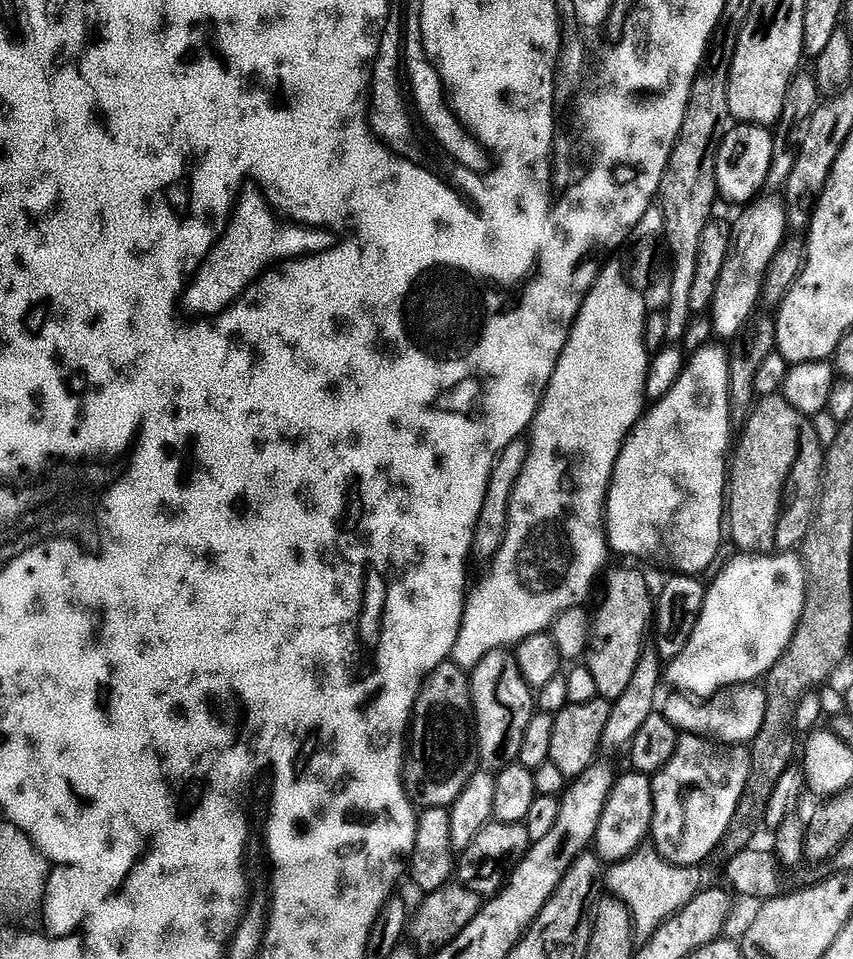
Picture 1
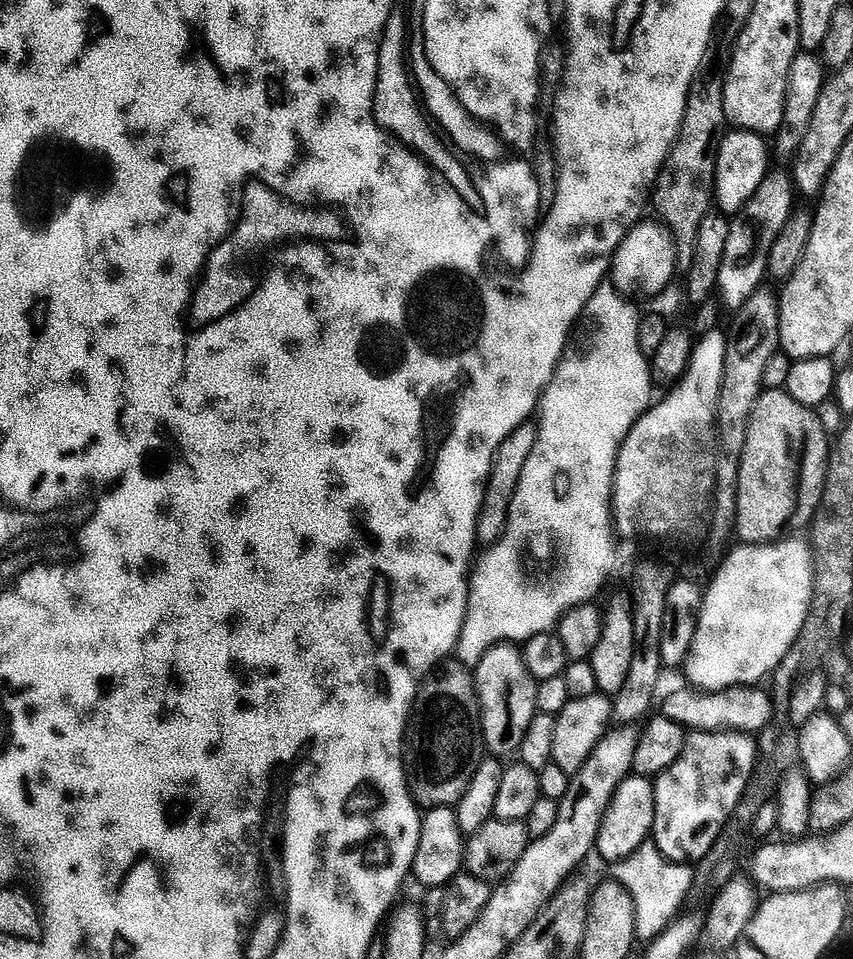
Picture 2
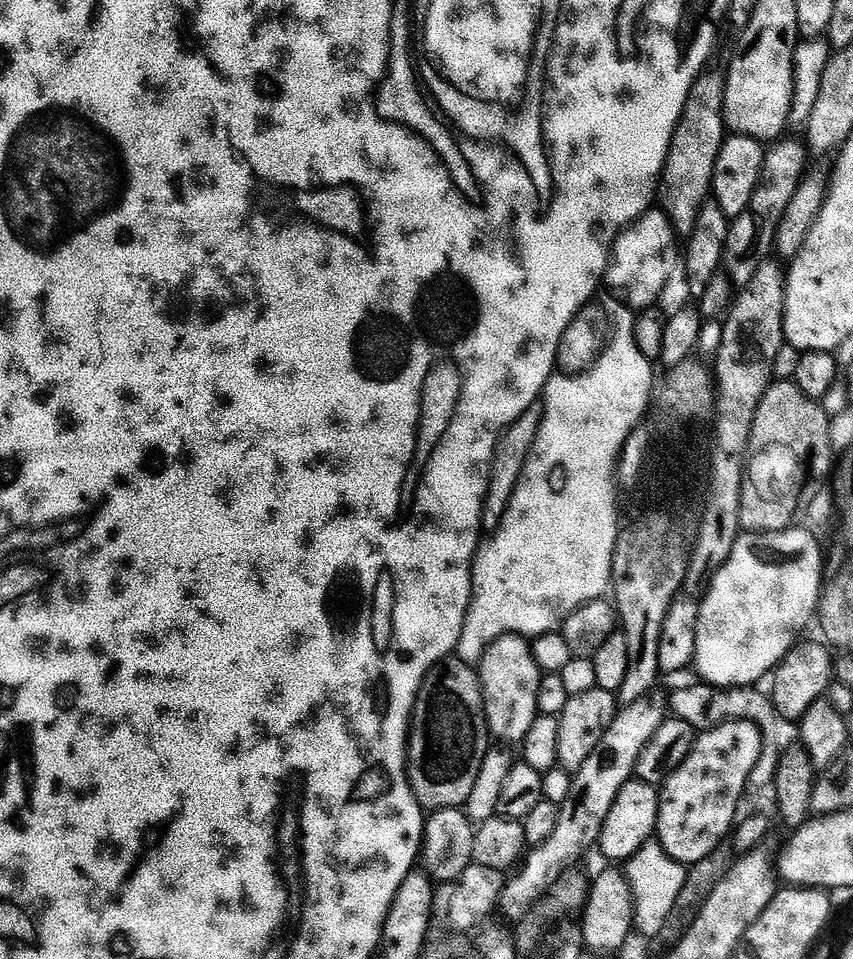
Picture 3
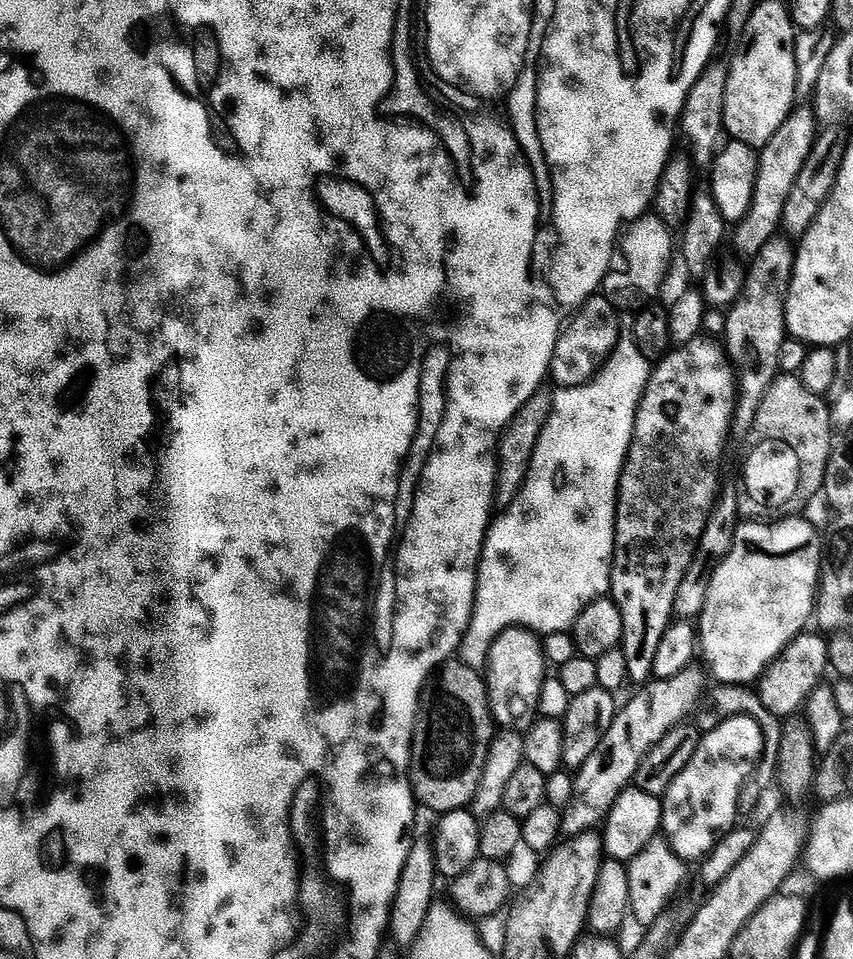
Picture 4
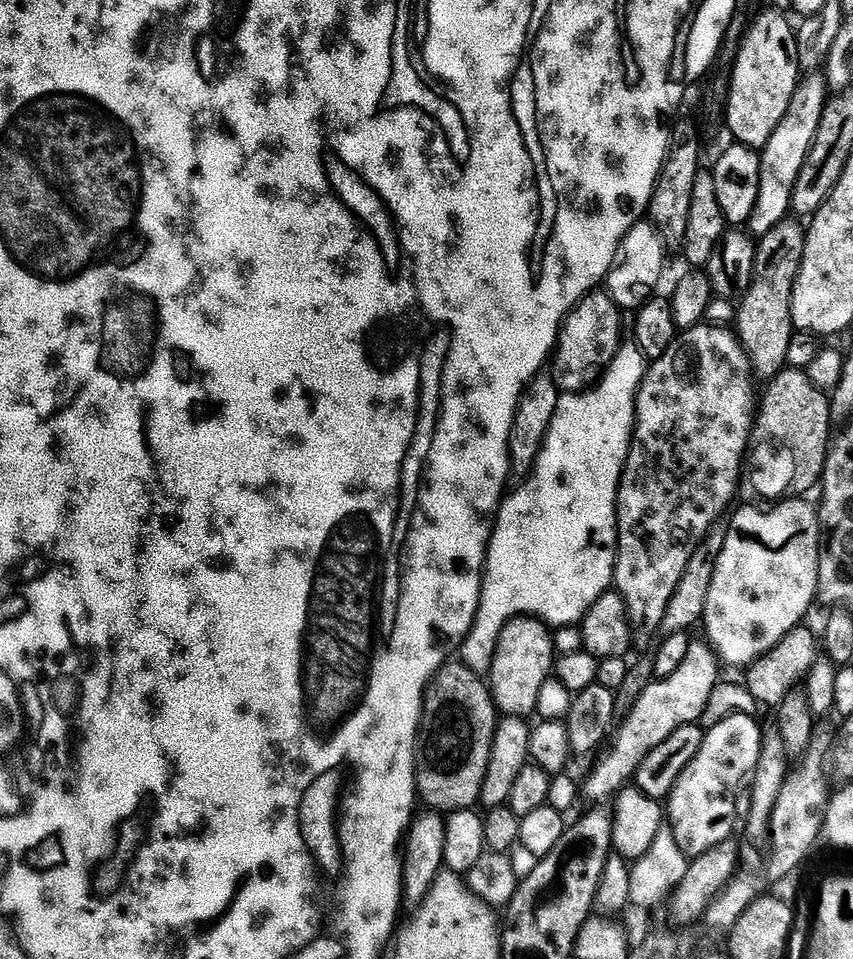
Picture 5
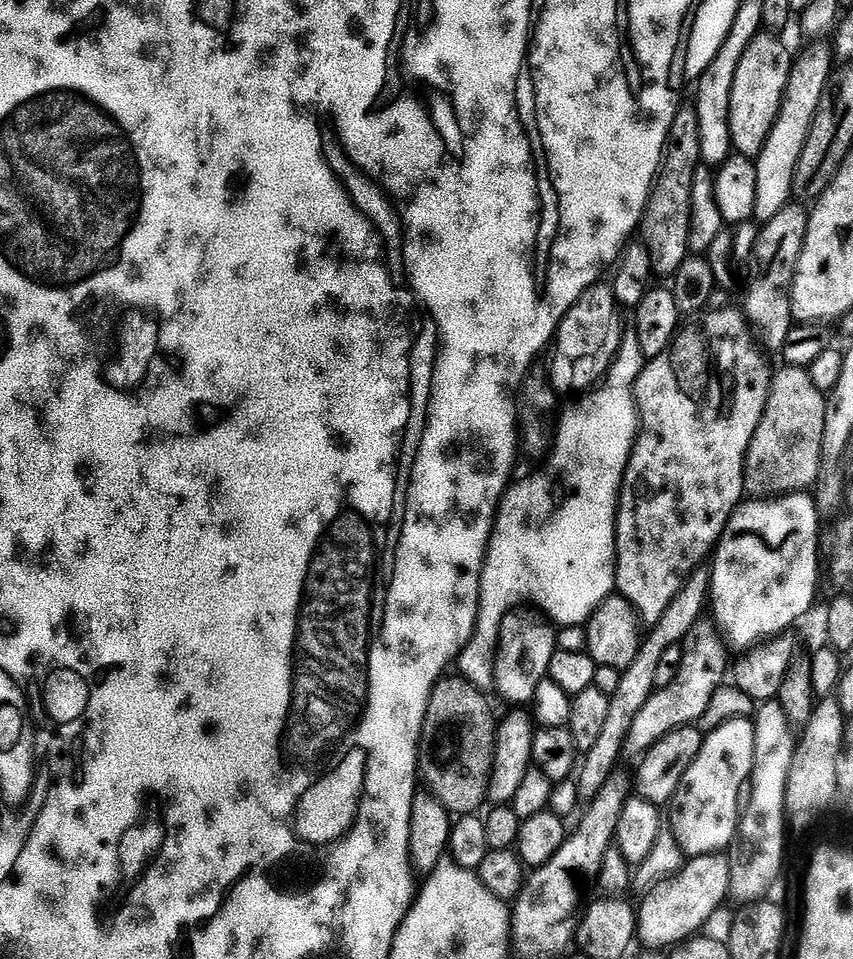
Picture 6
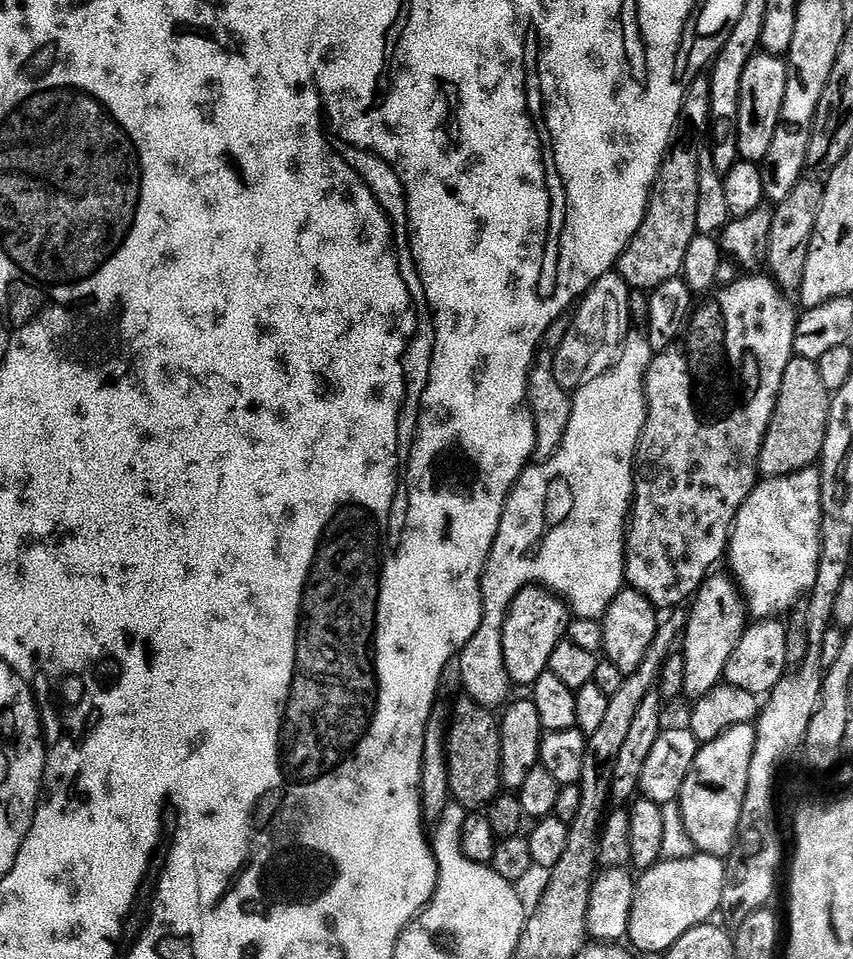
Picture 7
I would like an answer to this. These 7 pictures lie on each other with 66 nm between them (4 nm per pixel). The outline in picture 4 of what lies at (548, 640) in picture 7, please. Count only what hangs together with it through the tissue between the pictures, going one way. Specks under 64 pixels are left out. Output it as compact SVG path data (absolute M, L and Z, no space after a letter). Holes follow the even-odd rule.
M508 628L494 642L488 655L486 683L488 704L497 725L512 726L515 720L524 720L540 707L540 695L546 679L545 645L541 637L530 628Z

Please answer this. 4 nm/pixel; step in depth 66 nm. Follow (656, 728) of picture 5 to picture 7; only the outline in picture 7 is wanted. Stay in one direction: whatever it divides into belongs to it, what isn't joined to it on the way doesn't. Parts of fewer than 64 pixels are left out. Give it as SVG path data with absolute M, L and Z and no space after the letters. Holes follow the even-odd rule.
M709 575L700 585L686 616L682 633L682 655L684 658L684 691L685 697L699 698L714 690L724 680L724 671L744 636L746 627L746 600L735 579L731 575Z

